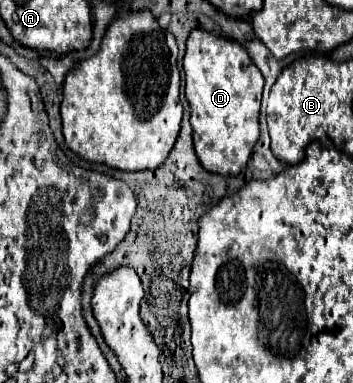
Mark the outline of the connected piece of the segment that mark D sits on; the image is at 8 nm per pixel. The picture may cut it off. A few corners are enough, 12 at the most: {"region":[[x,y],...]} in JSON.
{"region":[[195,28],[183,56],[195,152],[237,176],[259,140],[263,74]]}

